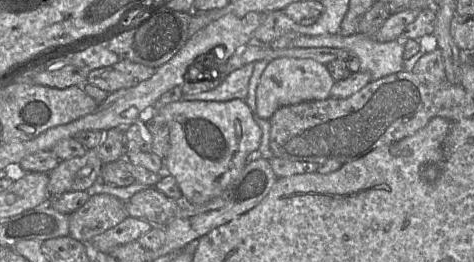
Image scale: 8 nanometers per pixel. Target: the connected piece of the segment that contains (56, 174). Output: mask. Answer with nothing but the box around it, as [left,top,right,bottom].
[48,149,103,198]

